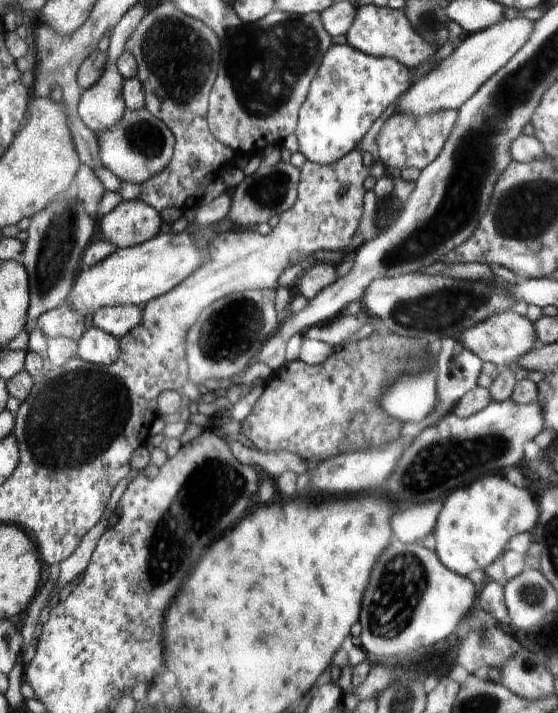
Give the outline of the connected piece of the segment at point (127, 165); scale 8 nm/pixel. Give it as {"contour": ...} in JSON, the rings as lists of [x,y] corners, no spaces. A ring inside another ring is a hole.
{"contour":[[[125,108],[120,122],[104,132],[97,133],[102,164],[123,182],[141,185],[146,180],[160,174],[172,160],[175,138],[160,118],[156,118],[146,108],[128,110]]]}

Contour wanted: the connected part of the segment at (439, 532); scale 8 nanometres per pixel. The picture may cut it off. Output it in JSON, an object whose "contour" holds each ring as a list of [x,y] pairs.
{"contour":[[[490,473],[468,487],[460,487],[451,492],[452,494],[446,500],[442,500],[442,510],[440,510],[438,522],[433,530],[434,538],[436,538],[435,553],[448,570],[460,576],[468,576],[474,570],[484,570],[496,558],[500,558],[503,551],[507,549],[508,541],[512,536],[532,532],[532,528],[536,526],[539,515],[538,503],[528,494],[525,487],[515,486],[506,479],[504,473]]]}

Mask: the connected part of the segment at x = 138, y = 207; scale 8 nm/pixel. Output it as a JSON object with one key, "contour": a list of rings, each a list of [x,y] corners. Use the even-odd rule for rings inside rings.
{"contour":[[[140,199],[123,200],[113,210],[99,219],[102,234],[106,236],[108,242],[111,242],[114,247],[120,248],[138,246],[154,238],[160,232],[160,226],[163,223],[160,213]]]}

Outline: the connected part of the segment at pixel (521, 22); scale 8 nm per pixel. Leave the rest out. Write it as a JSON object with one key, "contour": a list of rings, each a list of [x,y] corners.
{"contour":[[[518,16],[512,20],[504,18],[487,29],[465,35],[449,56],[411,84],[396,104],[394,114],[412,114],[414,118],[418,118],[440,110],[458,110],[472,94],[478,92],[478,88],[492,74],[496,74],[526,44],[532,30],[534,21]]]}

